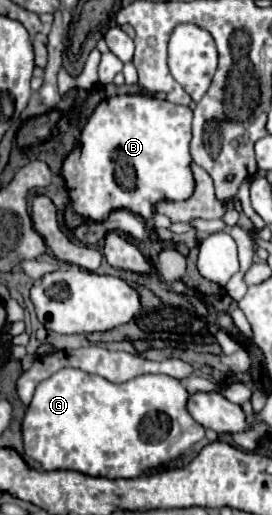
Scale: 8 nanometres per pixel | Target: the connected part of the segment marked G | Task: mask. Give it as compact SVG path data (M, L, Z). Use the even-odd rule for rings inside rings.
M75 368L59 370L37 386L33 400L27 406L21 428L25 454L37 460L45 470L75 470L87 476L133 478L143 474L147 468L179 458L187 448L205 436L205 428L191 418L187 400L189 392L181 380L165 374L141 374L127 382L115 384Z

